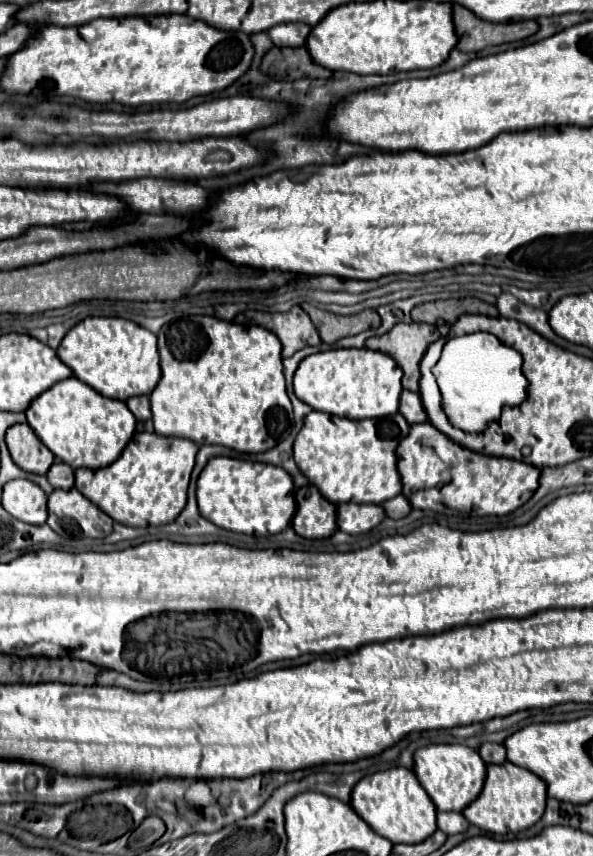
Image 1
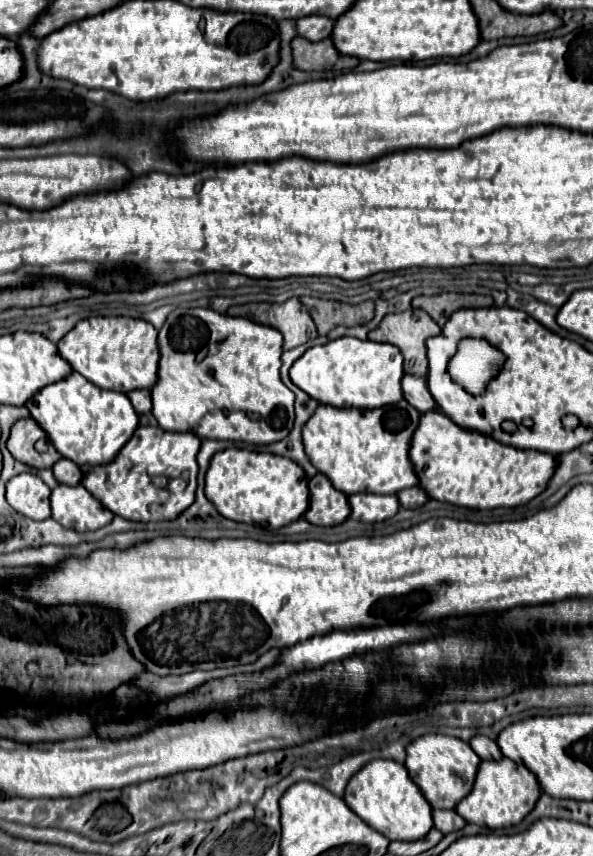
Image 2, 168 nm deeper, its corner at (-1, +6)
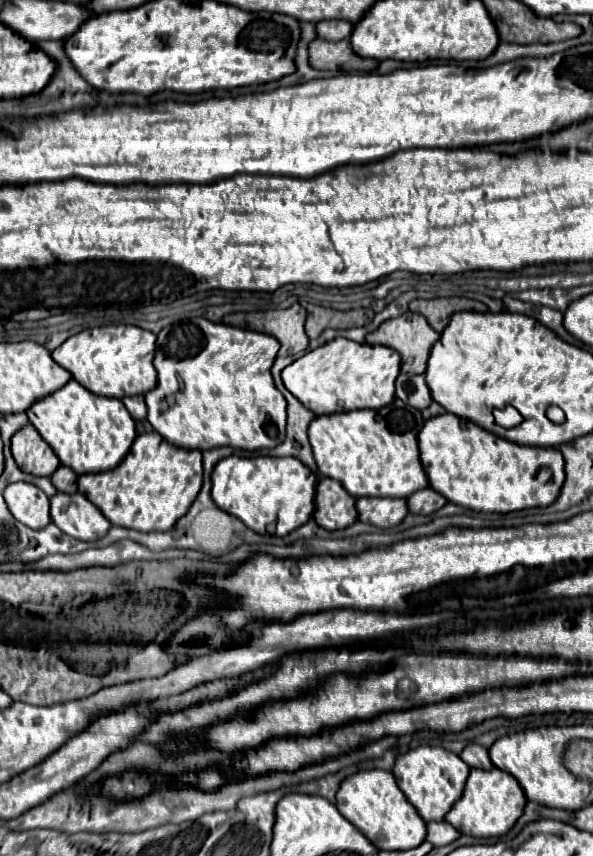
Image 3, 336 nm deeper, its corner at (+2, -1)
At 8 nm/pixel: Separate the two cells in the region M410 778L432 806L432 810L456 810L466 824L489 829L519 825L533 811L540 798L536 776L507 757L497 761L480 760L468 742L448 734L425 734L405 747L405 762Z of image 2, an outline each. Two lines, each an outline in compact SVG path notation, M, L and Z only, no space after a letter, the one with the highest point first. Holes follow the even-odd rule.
M425 734L411 740L405 747L405 762L410 778L432 806L432 810L455 810L459 801L472 791L481 760L468 742L448 734Z
M507 757L497 761L481 760L472 791L456 805L456 813L464 818L466 824L476 824L489 829L501 829L519 825L524 817L533 811L540 798L540 784L536 776Z

